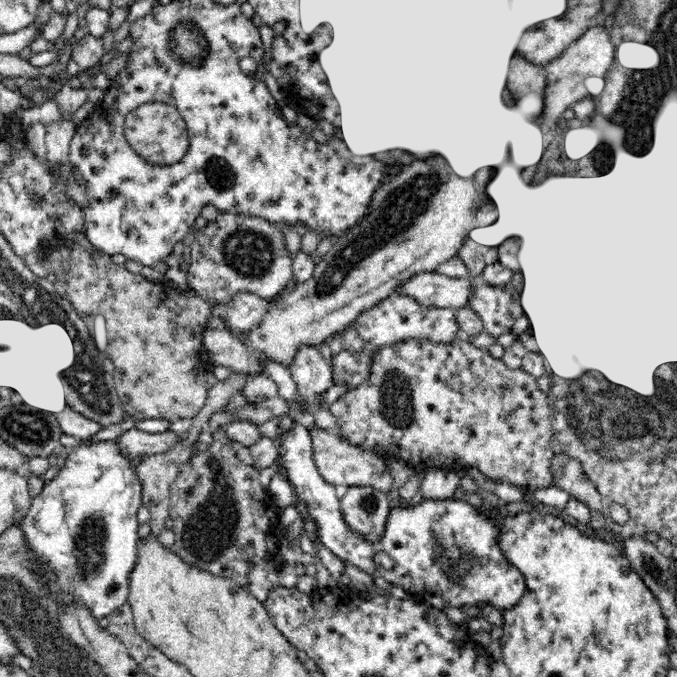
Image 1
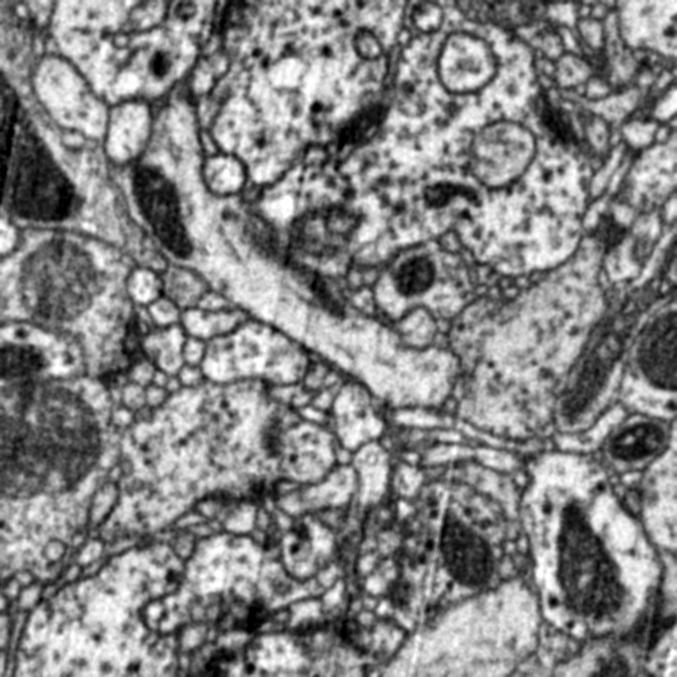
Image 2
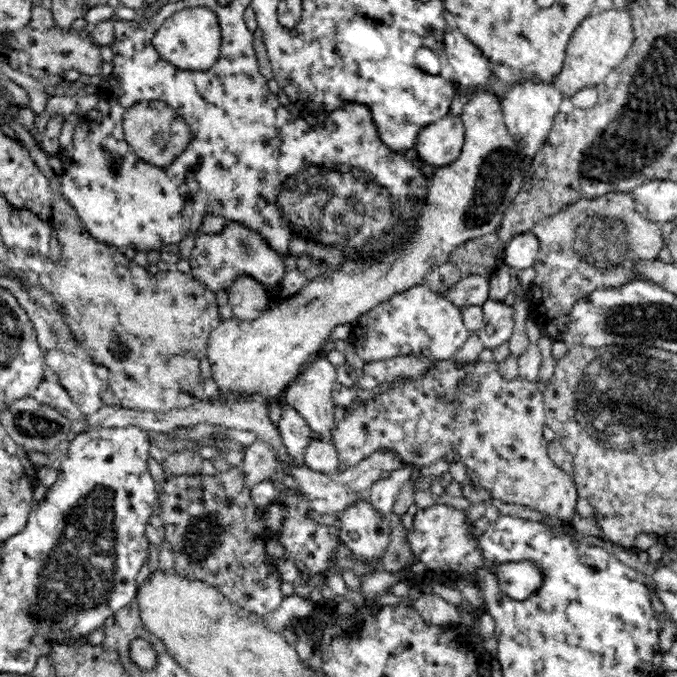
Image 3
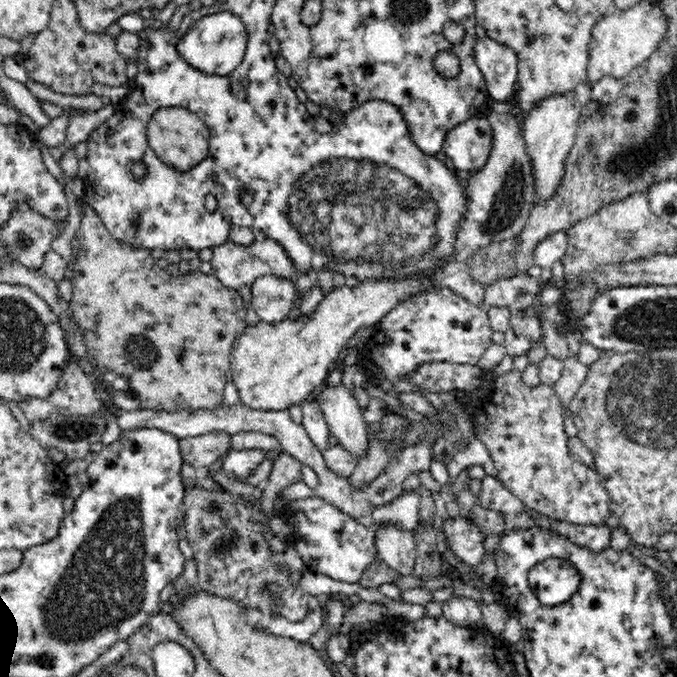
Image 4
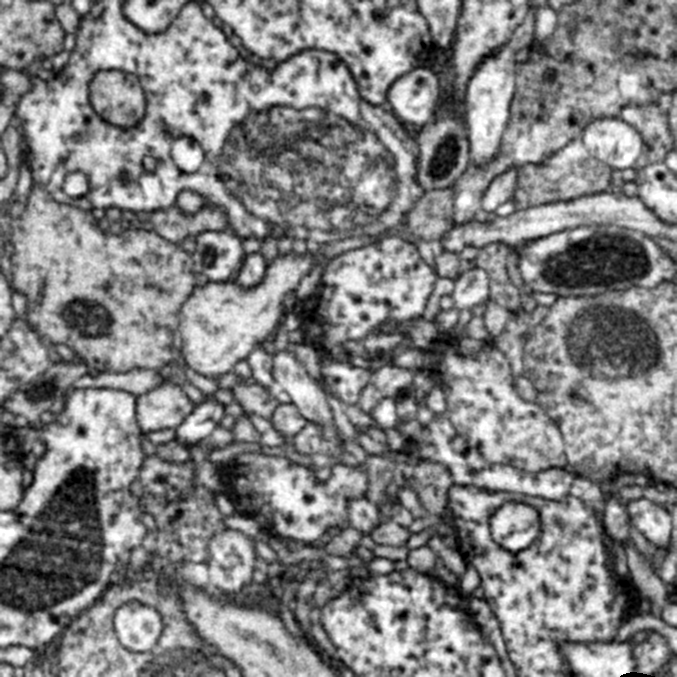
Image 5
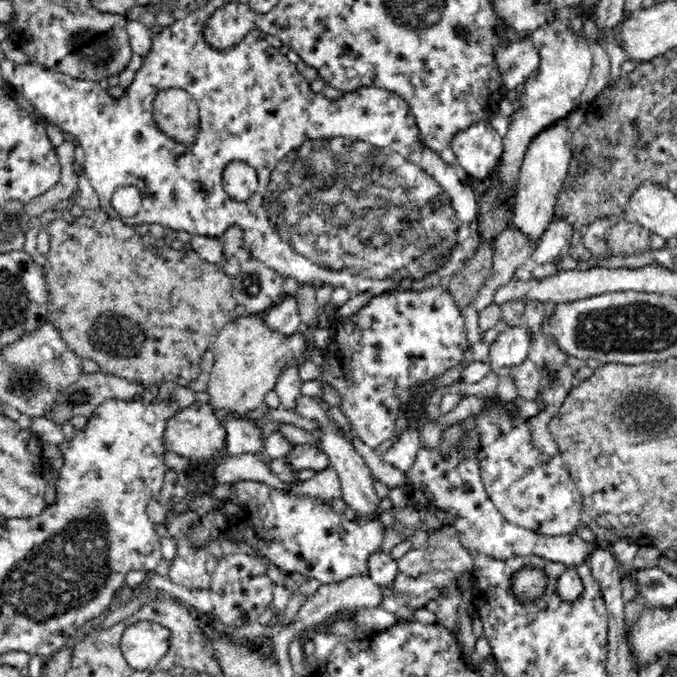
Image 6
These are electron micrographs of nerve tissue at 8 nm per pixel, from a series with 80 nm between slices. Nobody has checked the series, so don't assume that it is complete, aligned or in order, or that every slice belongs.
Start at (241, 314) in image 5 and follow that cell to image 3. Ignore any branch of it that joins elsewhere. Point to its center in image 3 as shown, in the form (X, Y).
(257, 358)

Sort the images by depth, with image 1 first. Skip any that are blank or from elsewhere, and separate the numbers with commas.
1, 2, 3, 4, 5, 6

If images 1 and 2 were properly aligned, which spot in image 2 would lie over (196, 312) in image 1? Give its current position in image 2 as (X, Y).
(467, 334)

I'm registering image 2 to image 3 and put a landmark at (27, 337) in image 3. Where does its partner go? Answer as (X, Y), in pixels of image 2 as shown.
(637, 353)

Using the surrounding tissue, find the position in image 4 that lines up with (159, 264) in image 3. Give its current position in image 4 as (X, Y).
(183, 271)

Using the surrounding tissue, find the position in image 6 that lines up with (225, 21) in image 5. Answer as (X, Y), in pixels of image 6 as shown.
(291, 53)

